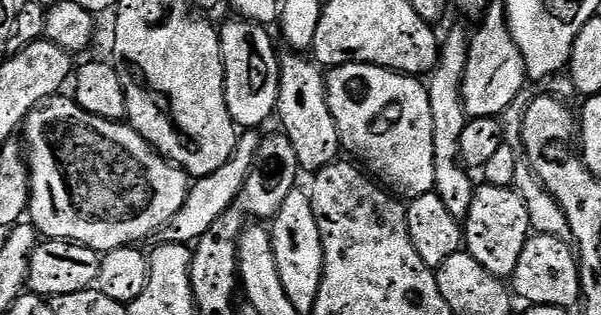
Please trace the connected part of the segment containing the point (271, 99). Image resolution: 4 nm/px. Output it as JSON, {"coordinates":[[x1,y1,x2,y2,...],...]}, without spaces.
{"coordinates":[[234,18,222,25,219,33,221,54,225,66,225,92,229,114,236,126,255,130,276,115,279,107,279,58,266,27,251,20]]}

